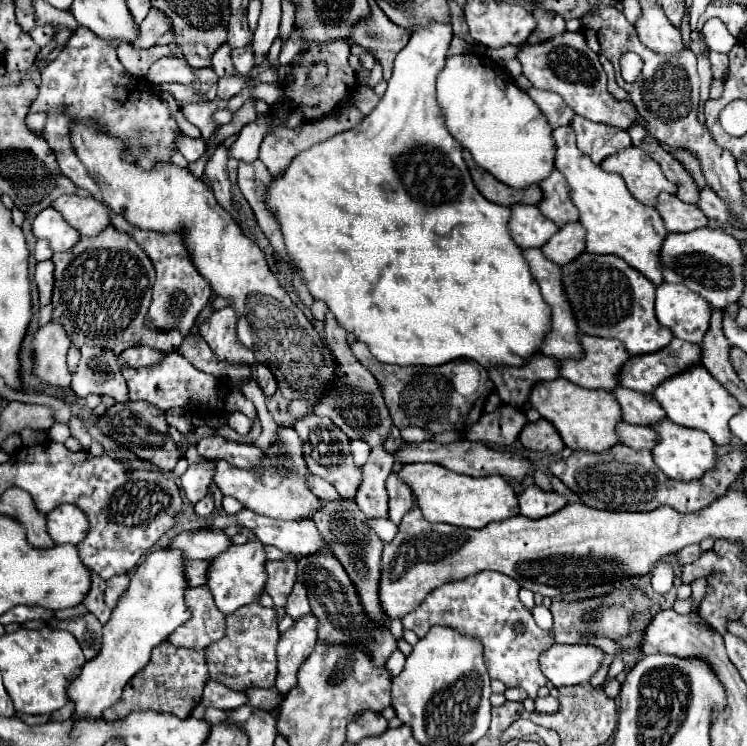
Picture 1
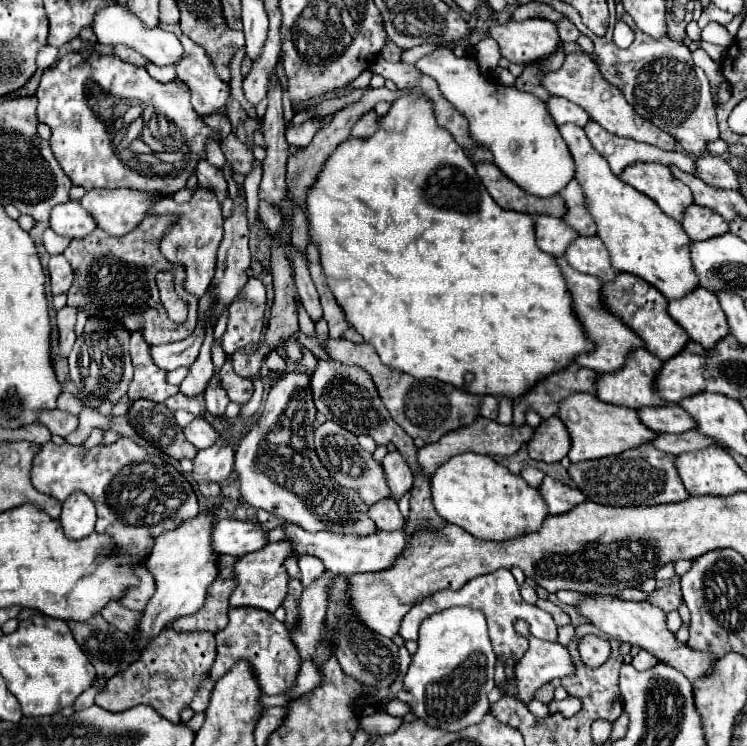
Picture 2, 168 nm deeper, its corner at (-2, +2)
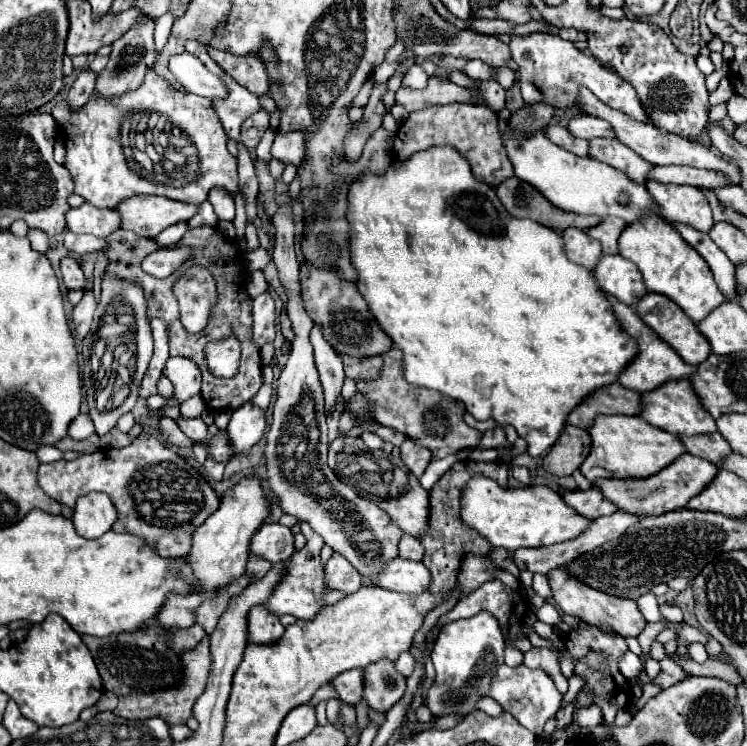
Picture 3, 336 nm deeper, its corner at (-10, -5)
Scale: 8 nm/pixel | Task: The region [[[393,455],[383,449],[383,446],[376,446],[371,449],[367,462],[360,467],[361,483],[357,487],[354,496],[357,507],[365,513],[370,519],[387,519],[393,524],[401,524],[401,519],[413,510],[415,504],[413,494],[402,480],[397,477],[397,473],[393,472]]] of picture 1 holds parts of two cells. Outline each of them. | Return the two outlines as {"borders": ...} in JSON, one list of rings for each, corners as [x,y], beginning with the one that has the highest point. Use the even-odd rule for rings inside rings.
{"borders":[[[[376,446],[371,449],[367,462],[360,467],[361,483],[354,496],[357,507],[370,519],[388,518],[386,478],[393,468],[393,455]]],[[[391,472],[386,478],[386,490],[388,492],[388,518],[393,524],[401,524],[401,519],[413,510],[415,504],[413,494],[396,472]]]]}

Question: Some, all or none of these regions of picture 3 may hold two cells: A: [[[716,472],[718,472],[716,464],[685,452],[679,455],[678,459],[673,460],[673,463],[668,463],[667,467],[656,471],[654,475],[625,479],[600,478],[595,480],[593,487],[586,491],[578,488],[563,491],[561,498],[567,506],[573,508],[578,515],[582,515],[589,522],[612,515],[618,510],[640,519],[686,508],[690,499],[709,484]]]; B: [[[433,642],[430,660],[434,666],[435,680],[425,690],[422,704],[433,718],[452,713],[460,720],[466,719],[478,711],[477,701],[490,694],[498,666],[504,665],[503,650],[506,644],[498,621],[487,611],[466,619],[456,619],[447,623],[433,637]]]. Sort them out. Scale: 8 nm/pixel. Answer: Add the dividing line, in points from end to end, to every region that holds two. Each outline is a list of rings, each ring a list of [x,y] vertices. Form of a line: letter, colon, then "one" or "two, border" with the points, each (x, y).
A: two, border (593, 487), (606, 498), (618, 509)
B: one

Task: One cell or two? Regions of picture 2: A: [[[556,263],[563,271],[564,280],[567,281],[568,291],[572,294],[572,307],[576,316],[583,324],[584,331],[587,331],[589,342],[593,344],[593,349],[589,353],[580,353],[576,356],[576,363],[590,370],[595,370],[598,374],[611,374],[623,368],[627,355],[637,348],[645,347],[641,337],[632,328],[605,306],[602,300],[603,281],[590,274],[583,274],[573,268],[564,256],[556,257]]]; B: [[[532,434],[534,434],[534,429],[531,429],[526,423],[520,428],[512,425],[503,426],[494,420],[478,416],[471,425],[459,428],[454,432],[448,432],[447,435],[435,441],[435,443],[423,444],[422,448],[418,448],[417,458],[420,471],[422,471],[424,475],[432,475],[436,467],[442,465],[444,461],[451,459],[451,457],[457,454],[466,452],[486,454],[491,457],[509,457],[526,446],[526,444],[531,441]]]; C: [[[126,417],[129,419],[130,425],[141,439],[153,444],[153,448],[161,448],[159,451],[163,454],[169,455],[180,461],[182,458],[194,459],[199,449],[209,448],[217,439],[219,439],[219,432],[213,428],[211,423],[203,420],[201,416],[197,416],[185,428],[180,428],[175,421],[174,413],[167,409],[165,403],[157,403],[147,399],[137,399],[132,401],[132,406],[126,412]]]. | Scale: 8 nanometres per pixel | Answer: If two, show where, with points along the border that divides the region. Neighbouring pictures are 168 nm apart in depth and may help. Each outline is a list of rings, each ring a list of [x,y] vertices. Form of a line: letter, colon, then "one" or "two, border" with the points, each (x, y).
A: one
B: one
C: two, border (182, 429), (183, 434), (198, 449)

